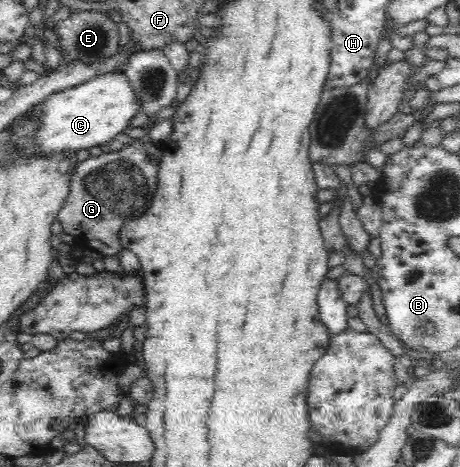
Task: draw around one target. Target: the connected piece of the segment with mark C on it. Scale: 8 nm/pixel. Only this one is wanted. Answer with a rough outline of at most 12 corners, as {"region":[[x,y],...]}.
{"region":[[124,71],[49,94],[39,155],[89,150],[140,109]]}

